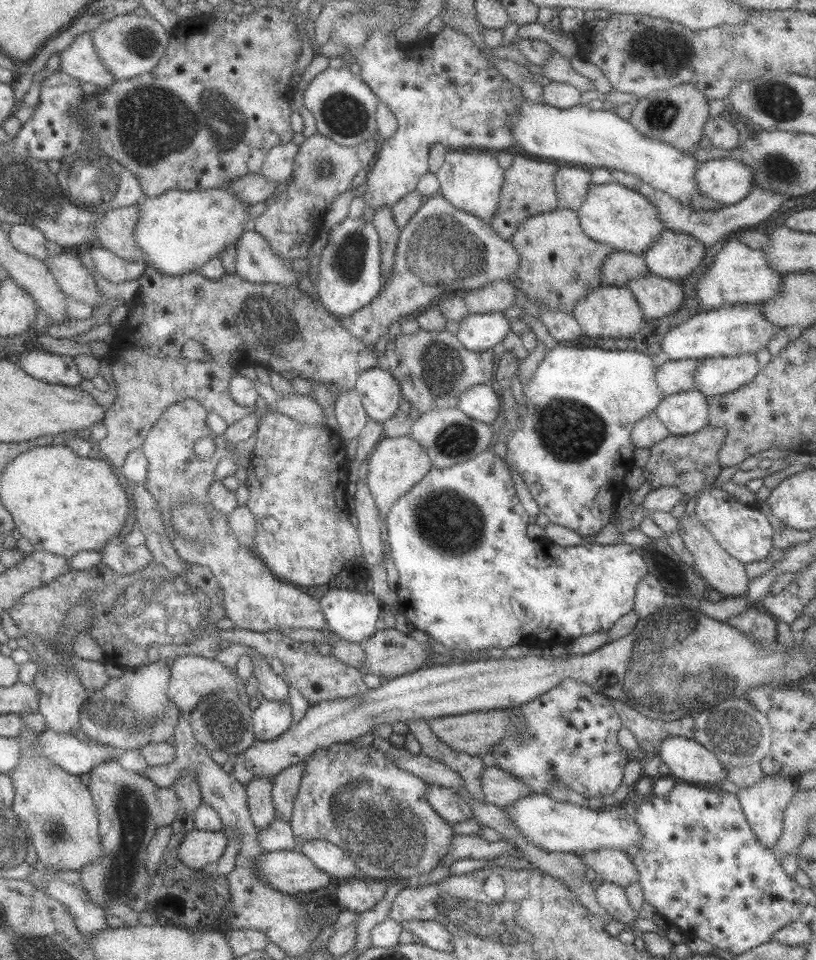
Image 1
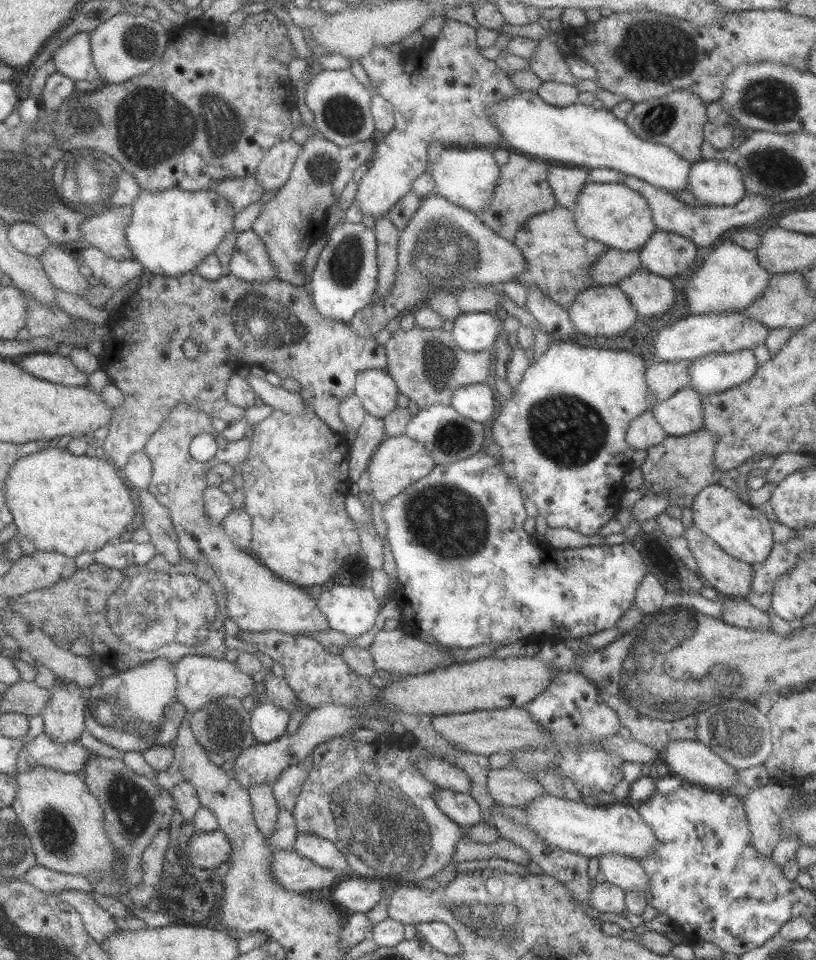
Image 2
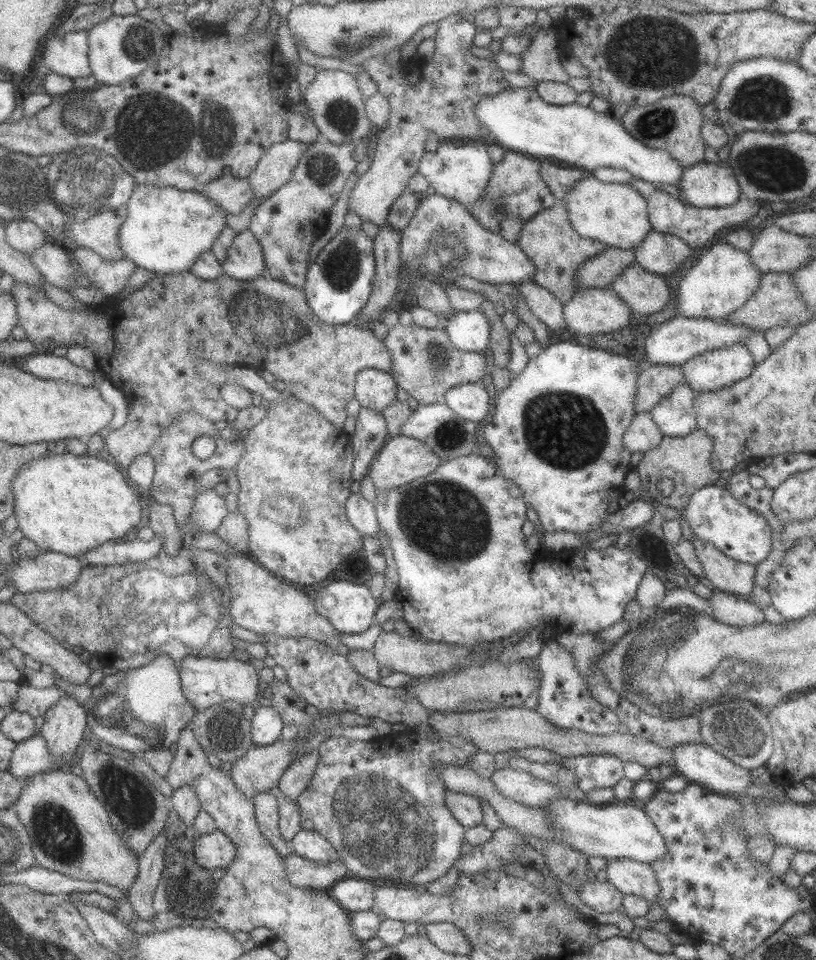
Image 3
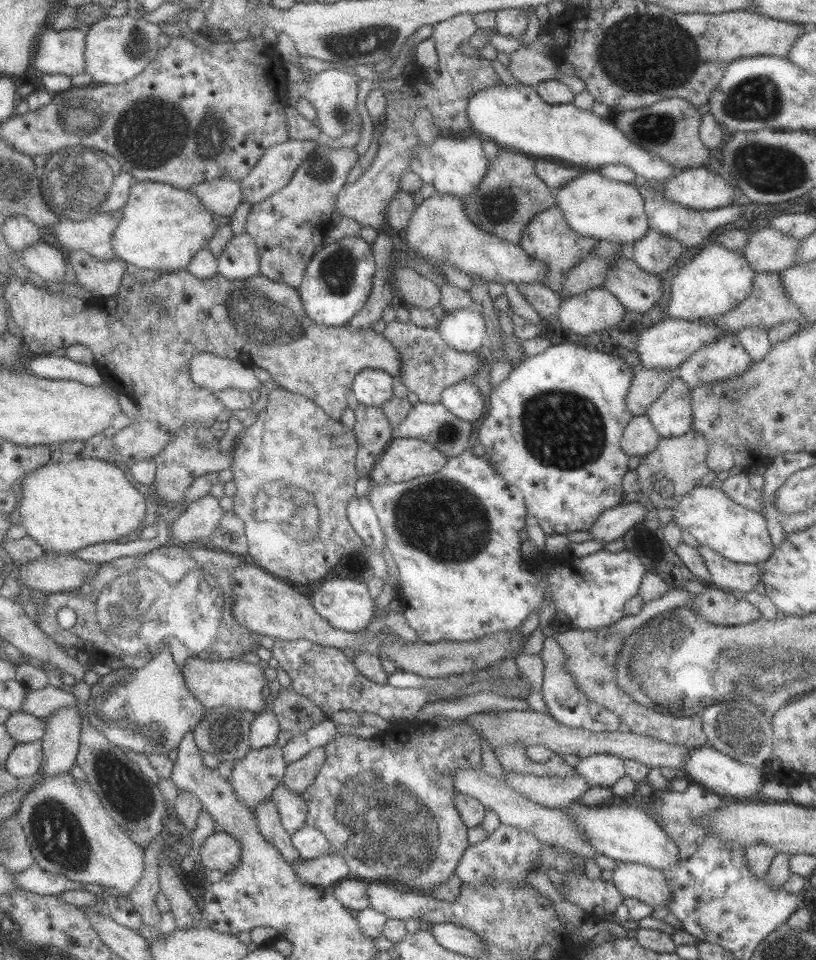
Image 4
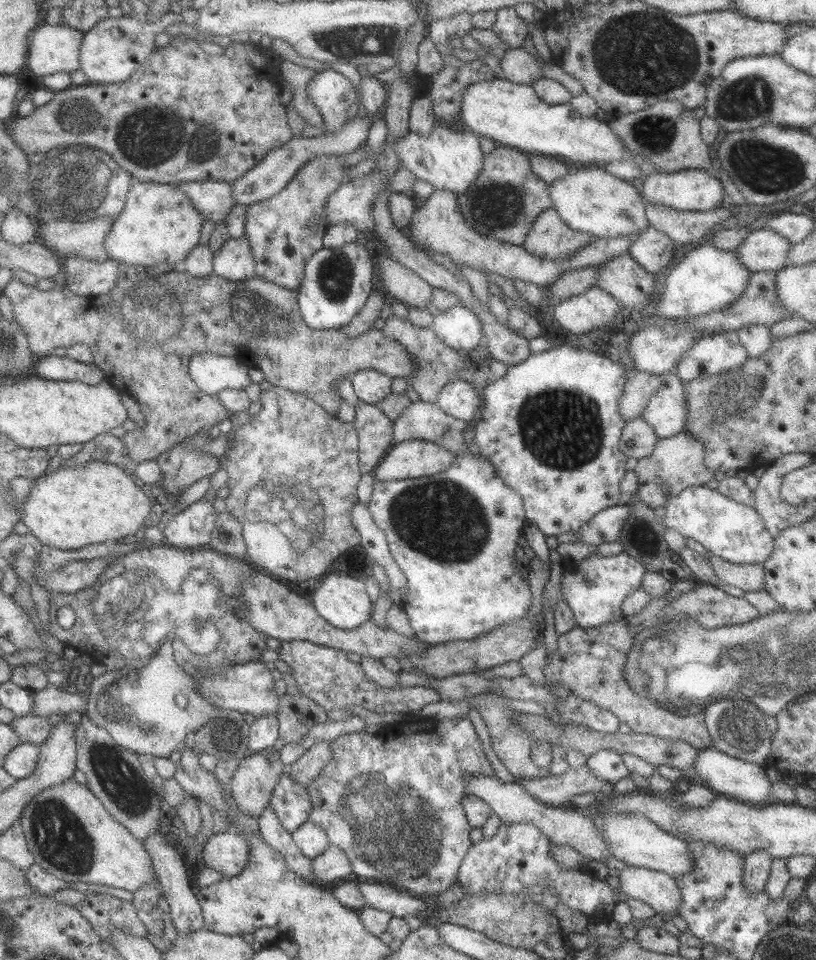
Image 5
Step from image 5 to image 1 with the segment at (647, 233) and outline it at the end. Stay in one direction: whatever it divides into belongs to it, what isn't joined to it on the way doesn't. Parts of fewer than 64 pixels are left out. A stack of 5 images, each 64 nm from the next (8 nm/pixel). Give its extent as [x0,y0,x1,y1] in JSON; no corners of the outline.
[642,229,705,280]

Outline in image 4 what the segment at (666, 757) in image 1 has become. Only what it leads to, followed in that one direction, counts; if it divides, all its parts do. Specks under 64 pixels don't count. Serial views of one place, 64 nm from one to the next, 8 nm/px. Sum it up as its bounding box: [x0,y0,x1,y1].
[680,745,766,801]

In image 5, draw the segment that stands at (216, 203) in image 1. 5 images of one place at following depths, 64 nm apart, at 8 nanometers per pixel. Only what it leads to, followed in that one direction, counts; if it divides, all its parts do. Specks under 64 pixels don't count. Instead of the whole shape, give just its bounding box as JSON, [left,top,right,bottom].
[104,180,205,269]

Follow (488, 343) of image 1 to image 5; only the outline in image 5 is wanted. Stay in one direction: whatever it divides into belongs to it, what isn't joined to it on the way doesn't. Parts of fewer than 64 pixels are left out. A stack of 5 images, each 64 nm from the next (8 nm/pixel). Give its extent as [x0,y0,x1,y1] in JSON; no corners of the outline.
[428,304,484,354]

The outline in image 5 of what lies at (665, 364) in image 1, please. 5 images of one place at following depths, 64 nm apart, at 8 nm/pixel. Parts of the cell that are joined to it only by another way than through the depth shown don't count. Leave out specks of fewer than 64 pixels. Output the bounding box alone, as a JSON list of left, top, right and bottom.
[617,367,662,421]

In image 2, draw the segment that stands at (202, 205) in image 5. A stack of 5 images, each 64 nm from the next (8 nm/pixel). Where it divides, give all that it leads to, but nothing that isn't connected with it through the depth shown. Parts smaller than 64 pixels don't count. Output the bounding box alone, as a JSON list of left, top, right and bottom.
[212,176,265,213]

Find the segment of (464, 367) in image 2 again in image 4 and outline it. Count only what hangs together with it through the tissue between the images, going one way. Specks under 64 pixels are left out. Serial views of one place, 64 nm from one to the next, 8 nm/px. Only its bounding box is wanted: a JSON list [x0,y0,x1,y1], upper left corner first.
[382,320,483,403]

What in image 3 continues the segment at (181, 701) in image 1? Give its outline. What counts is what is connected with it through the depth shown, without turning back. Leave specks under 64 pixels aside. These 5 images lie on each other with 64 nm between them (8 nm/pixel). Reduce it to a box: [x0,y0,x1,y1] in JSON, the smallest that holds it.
[178,656,264,711]

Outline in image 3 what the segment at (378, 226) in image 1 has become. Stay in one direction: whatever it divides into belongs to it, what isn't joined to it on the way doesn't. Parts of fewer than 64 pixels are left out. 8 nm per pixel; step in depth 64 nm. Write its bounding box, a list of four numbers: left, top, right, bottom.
[359,224,400,322]

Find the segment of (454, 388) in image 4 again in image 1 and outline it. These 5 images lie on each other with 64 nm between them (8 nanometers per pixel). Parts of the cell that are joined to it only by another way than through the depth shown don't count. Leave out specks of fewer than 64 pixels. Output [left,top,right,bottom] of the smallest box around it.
[458,383,499,424]

